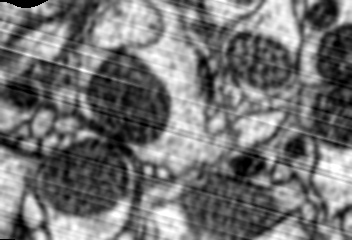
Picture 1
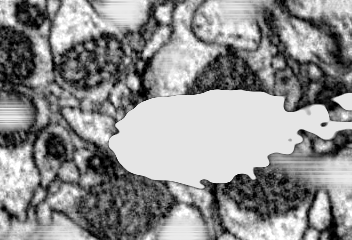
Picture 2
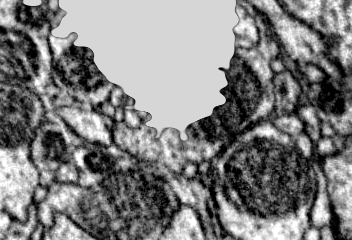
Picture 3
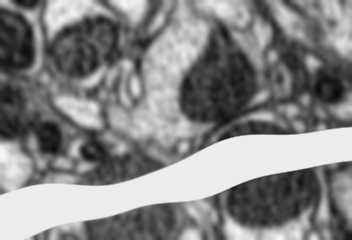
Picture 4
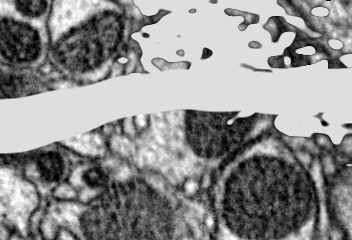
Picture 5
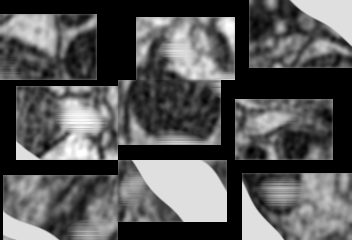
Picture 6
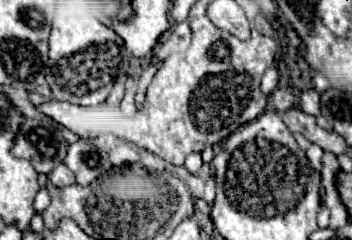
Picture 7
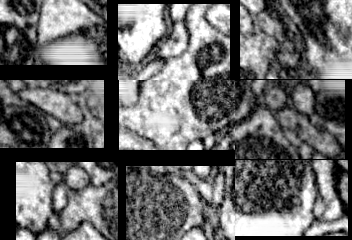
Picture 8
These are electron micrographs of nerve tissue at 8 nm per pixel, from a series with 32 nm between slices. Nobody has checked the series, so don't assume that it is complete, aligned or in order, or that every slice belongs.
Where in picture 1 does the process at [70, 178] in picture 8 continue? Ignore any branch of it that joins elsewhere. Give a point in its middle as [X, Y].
[281, 172]

